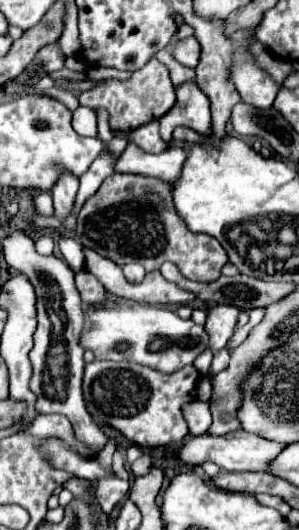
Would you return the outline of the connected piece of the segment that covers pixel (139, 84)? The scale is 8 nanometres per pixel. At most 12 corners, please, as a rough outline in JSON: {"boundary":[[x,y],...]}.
{"boundary":[[151,58],[129,80],[79,94],[115,132],[159,120],[175,104],[169,68]]}

